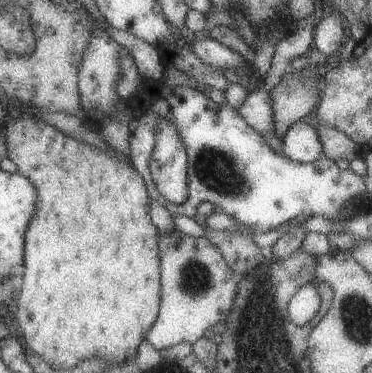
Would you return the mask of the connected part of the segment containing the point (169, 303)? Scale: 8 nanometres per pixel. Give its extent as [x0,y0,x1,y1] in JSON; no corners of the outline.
[144,231,238,351]

